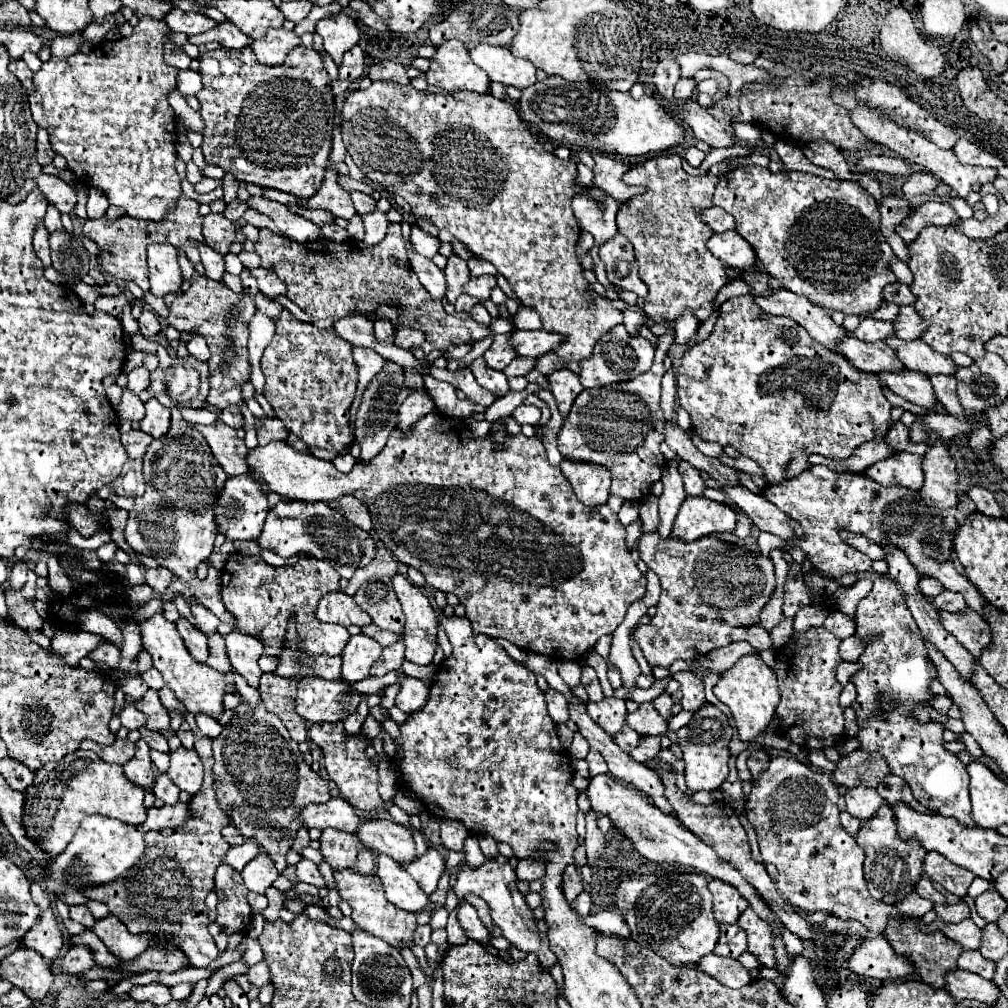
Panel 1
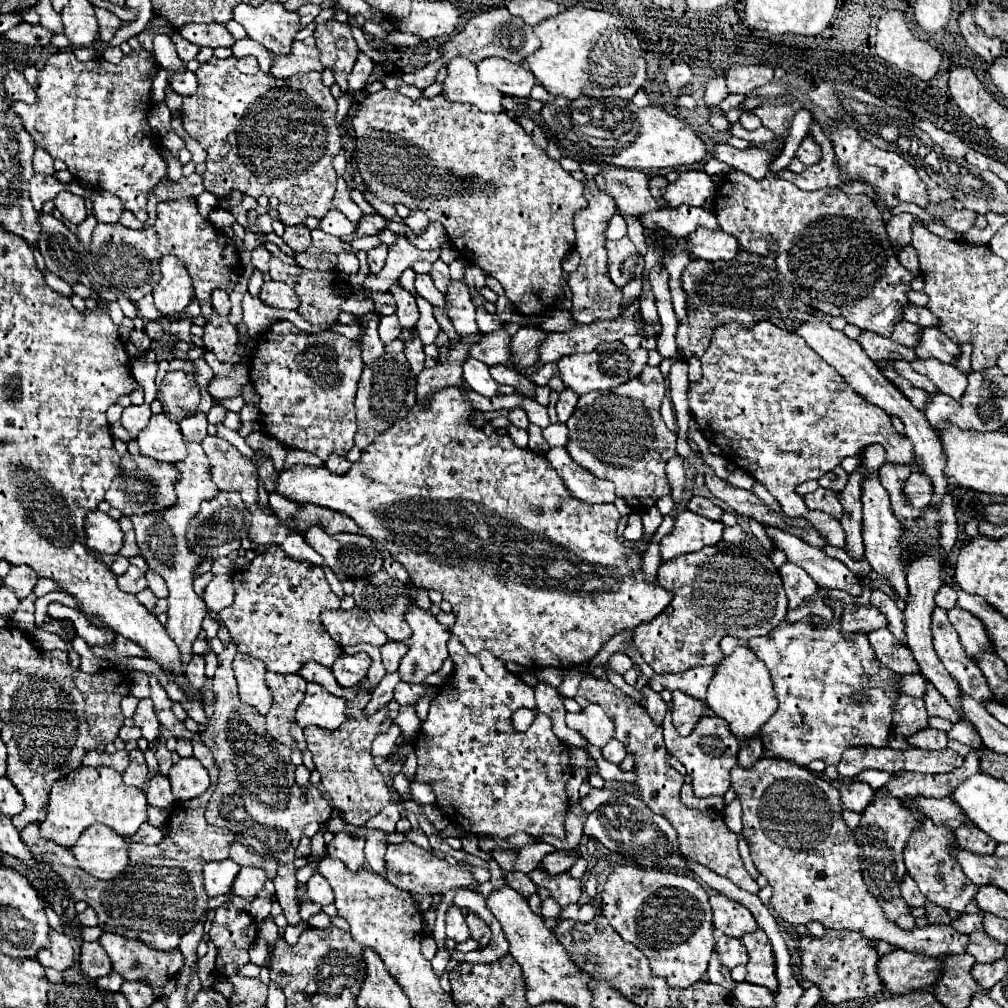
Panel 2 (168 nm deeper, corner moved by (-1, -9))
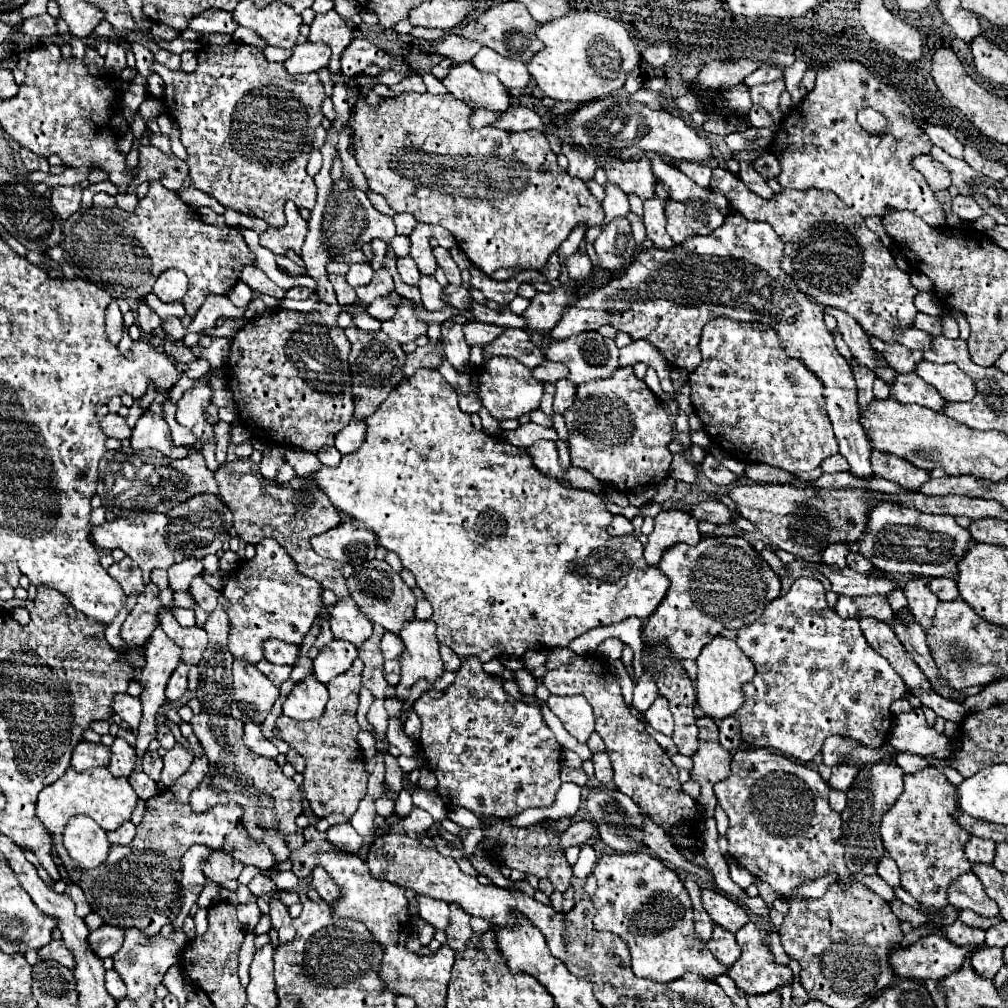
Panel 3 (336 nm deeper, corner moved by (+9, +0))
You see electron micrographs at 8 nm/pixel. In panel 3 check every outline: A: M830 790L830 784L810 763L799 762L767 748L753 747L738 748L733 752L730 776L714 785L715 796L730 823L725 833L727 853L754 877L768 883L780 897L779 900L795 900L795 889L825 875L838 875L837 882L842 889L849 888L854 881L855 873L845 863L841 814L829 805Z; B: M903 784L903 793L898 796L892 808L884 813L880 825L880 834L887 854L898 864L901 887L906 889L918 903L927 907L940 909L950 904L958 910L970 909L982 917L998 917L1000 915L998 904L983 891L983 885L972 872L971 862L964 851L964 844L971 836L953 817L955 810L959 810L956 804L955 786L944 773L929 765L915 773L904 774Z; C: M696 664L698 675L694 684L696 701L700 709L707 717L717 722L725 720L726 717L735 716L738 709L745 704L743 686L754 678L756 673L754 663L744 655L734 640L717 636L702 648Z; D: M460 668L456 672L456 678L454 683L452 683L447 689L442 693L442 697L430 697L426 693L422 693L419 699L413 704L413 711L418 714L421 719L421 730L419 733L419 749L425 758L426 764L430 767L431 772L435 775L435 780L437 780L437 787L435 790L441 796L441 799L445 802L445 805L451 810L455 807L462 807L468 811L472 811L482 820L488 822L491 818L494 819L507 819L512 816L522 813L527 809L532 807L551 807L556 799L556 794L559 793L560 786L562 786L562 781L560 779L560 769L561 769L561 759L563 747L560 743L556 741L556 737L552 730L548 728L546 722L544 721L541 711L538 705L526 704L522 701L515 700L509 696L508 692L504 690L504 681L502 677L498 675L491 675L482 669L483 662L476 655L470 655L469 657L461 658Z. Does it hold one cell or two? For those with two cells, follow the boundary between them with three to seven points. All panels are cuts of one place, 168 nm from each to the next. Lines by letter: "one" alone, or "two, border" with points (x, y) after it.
A: one
B: two, border (971, 870), (959, 875), (949, 885), (947, 895), (949, 903)
C: one
D: one

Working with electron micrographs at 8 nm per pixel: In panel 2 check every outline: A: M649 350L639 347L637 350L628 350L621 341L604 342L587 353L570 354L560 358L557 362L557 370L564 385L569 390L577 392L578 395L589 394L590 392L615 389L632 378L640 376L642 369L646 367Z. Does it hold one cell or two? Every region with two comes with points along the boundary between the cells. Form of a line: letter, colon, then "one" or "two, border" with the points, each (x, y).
A: one

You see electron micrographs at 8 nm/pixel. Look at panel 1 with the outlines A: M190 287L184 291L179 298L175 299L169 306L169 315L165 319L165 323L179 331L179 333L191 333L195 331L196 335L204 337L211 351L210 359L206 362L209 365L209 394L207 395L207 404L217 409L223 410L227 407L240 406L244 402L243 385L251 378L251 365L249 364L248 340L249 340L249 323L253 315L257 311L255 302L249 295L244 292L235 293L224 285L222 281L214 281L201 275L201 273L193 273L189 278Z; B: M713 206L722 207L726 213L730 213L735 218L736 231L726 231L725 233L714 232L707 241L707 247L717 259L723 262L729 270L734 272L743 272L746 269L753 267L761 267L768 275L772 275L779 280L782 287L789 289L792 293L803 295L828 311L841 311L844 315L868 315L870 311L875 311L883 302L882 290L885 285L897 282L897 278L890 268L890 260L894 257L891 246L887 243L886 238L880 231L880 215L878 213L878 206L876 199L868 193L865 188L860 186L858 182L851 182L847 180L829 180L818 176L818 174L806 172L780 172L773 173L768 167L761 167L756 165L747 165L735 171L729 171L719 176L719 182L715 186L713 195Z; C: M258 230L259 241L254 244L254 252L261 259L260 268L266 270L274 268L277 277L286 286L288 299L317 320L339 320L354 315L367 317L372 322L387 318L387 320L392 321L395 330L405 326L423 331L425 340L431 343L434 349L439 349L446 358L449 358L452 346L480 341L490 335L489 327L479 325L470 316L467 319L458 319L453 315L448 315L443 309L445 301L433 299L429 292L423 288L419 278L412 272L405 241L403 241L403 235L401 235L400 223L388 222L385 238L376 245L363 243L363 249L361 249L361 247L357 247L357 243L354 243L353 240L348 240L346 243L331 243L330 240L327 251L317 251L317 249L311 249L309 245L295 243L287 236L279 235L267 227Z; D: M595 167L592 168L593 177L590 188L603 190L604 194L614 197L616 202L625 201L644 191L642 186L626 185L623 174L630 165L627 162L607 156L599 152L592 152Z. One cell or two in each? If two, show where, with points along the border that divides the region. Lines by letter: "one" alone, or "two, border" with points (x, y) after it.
A: one
B: two, border (735, 231), (750, 244), (759, 264)
C: one
D: one

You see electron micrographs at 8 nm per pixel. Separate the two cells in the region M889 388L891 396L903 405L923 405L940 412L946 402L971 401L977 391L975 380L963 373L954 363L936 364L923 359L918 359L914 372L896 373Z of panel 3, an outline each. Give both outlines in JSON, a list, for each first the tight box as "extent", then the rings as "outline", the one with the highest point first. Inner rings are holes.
[{"extent":[914,359,977,402],"outline":[[[918,359],[914,373],[925,383],[935,387],[947,402],[971,401],[977,391],[975,380],[954,363],[936,364]]]},{"extent":[889,372,947,412],"outline":[[[914,372],[896,373],[889,388],[891,396],[903,405],[923,405],[923,407],[942,412],[943,405],[947,402],[939,395],[935,387],[925,383]]]}]

